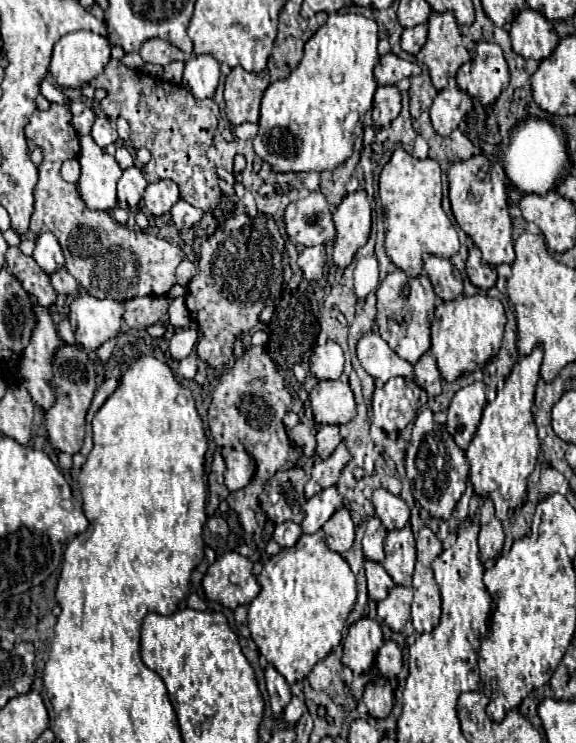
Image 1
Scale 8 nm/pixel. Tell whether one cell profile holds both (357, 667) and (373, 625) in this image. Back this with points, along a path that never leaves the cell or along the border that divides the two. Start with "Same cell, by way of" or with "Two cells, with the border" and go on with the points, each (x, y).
Same cell, by way of (374, 646)

